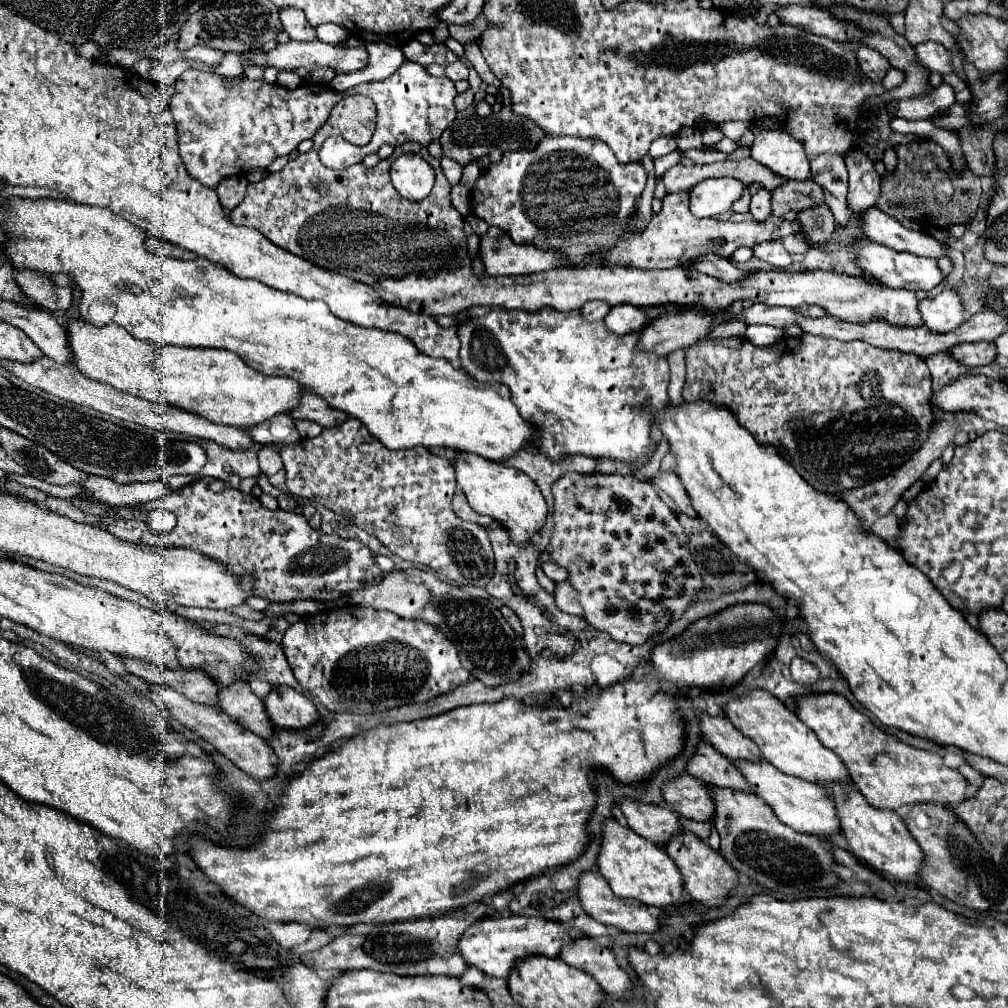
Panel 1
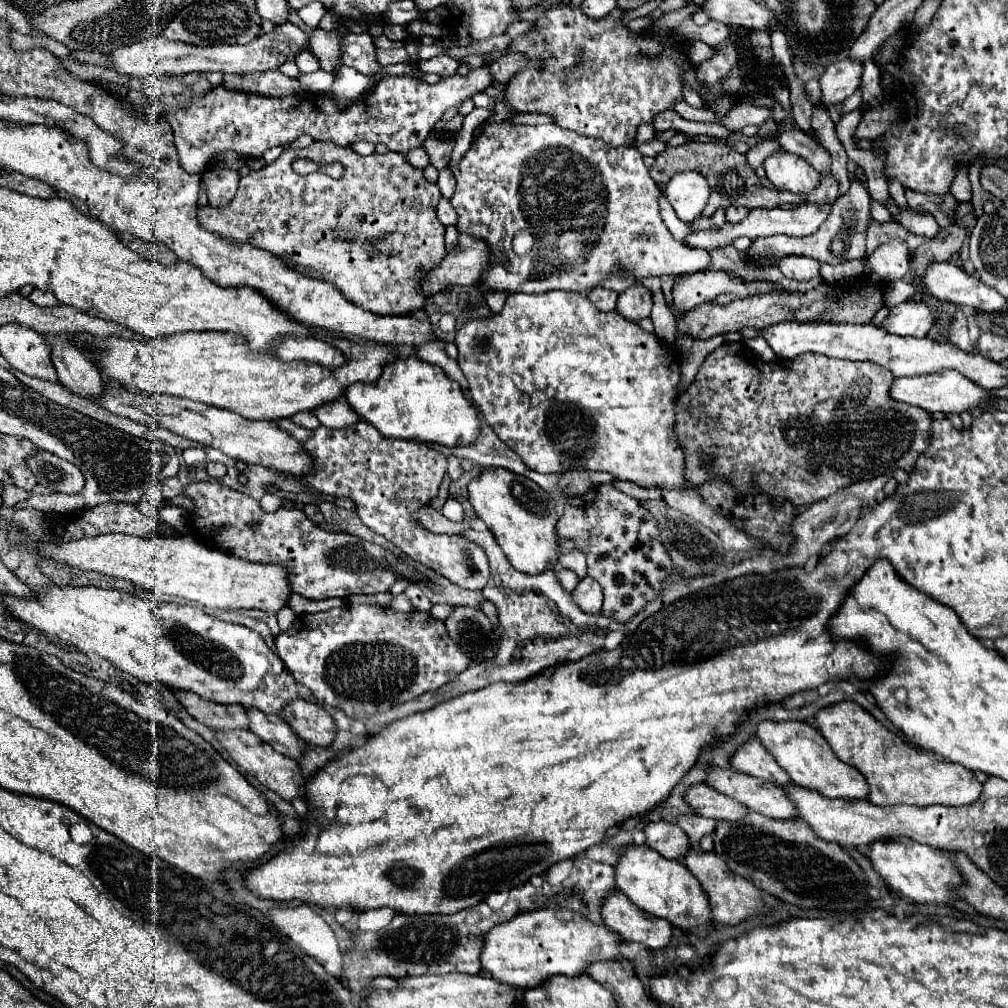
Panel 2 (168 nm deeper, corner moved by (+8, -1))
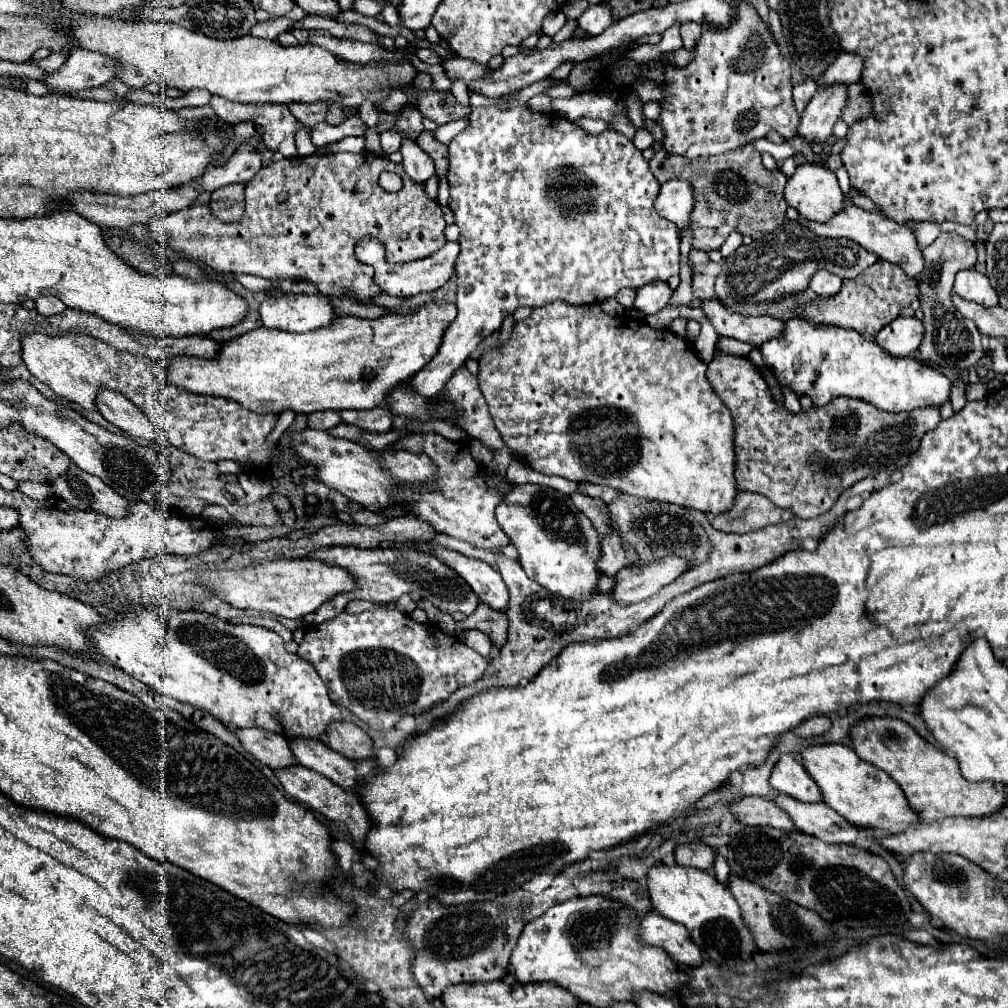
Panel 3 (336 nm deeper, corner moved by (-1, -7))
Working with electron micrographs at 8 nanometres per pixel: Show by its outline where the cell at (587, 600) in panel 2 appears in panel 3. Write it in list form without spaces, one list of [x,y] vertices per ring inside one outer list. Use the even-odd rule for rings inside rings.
[[[667,555],[647,565],[627,567],[617,573],[617,587],[611,597],[621,605],[643,601],[655,595],[661,587],[673,583],[687,569],[687,559],[679,559],[679,555]]]

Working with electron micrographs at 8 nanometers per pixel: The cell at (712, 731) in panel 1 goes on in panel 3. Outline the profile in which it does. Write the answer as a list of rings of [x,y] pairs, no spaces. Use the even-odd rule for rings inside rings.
[[[781,755],[779,763],[773,769],[773,775],[769,779],[771,787],[801,801],[801,803],[819,803],[823,801],[823,795],[819,791],[819,785],[807,775],[807,769],[799,759],[793,755]]]

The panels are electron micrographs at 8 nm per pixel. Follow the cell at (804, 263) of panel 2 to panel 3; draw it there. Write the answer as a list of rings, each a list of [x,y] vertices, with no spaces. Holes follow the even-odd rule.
[[[827,269],[823,271],[817,271],[815,277],[811,279],[811,289],[819,295],[819,297],[831,297],[831,295],[837,295],[839,289],[843,285],[843,279],[839,279],[837,275],[829,273]]]

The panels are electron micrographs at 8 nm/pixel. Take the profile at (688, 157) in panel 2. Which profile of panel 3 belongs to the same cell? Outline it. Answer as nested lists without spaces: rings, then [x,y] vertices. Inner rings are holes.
[[[751,145],[737,151],[727,151],[711,159],[685,159],[667,151],[655,151],[649,167],[659,183],[671,179],[691,181],[695,193],[695,207],[691,211],[693,249],[713,251],[723,245],[731,231],[749,235],[753,239],[773,231],[785,223],[785,197],[783,187],[787,177],[781,171],[767,171],[761,163],[761,153]]]

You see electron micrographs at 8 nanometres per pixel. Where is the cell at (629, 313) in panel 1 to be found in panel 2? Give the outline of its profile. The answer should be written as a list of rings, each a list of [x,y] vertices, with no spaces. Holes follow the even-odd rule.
[[[632,285],[624,293],[620,293],[616,303],[616,313],[628,321],[640,321],[650,317],[652,311],[652,293],[644,285]]]

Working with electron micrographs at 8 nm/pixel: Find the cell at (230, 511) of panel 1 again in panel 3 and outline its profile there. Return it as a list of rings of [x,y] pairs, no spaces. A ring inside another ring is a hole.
[[[333,547],[333,551],[329,551],[329,549],[319,549],[319,551],[311,553],[309,559],[323,559],[323,561],[327,561],[327,563],[335,563],[335,565],[345,567],[347,571],[351,571],[351,573],[355,575],[357,589],[351,591],[349,595],[337,595],[333,601],[323,603],[323,607],[319,607],[319,611],[307,614],[303,618],[307,624],[319,625],[319,623],[325,623],[327,619],[333,619],[335,615],[343,613],[345,605],[347,605],[349,601],[353,601],[353,599],[367,599],[367,601],[385,601],[385,603],[389,603],[389,601],[397,601],[403,593],[419,593],[423,599],[429,599],[435,607],[439,607],[439,609],[445,611],[445,613],[461,611],[461,613],[465,613],[465,615],[471,615],[471,613],[477,609],[477,605],[479,605],[479,597],[471,591],[471,587],[469,587],[455,571],[451,571],[451,567],[445,567],[445,563],[443,563],[441,559],[435,559],[435,555],[431,555],[431,553],[427,553],[427,551],[421,551],[421,549],[417,551],[415,547],[401,547],[401,549],[397,549],[397,547],[389,547],[389,549],[381,549],[381,547],[377,547],[377,549]]]

